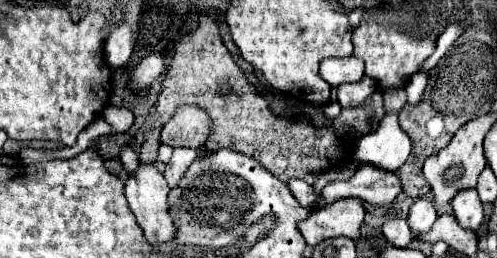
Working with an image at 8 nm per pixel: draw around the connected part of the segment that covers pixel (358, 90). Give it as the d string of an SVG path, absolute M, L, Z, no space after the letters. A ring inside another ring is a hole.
M364 77L360 83L340 85L338 87L338 103L342 107L358 107L374 91L376 91L376 83L370 77Z

